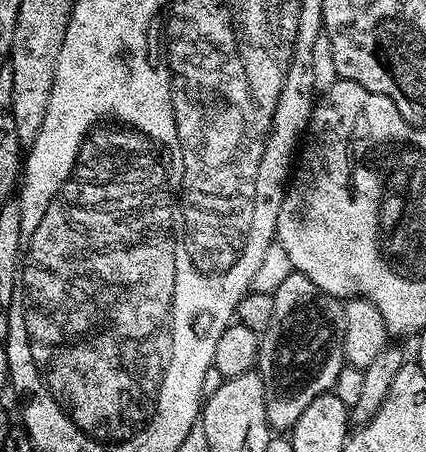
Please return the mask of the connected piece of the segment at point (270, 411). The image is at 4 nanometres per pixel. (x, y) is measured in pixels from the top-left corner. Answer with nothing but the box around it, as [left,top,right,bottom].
[256,271,344,433]

